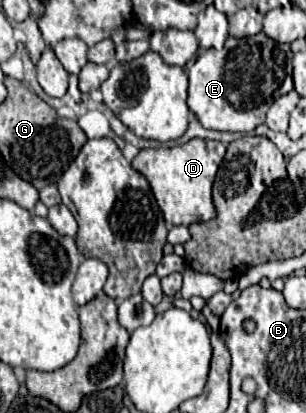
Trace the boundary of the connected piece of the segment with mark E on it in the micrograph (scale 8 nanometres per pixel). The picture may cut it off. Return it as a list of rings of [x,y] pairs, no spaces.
[[[263,32],[249,38],[229,38],[223,50],[207,50],[197,56],[189,74],[187,106],[203,128],[219,132],[253,132],[265,122],[265,114],[273,104],[275,84],[275,42]]]

